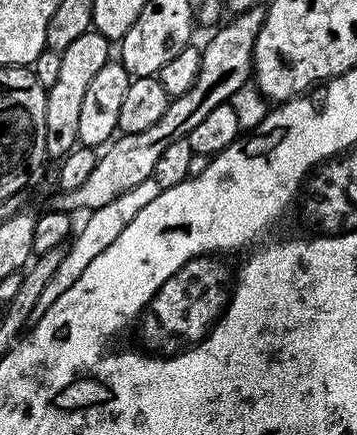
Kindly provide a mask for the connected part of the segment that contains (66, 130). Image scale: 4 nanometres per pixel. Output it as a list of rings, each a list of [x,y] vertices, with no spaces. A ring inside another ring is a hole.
[[[92,29],[84,33],[84,37],[72,41],[72,45],[68,45],[68,49],[62,51],[60,73],[56,85],[52,85],[46,92],[44,109],[44,141],[47,156],[51,160],[61,161],[65,159],[68,152],[79,146],[80,104],[84,102],[84,93],[88,90],[92,77],[96,77],[96,72],[104,69],[104,65],[111,62],[110,47],[112,47],[111,40]]]

